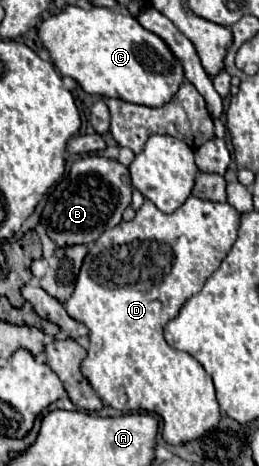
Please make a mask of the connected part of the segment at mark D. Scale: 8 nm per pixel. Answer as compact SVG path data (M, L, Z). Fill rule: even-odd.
M191 195L177 211L167 215L159 211L153 201L145 199L133 221L121 221L117 227L105 231L97 243L89 245L75 291L65 303L67 313L89 329L91 347L81 363L81 371L97 395L117 411L143 409L163 417L163 439L169 445L199 439L217 427L221 419L211 377L189 353L167 345L163 339L163 327L177 315L189 297L201 291L207 281L207 271L213 275L221 265L237 239L237 231L239 211L229 203L215 203Z

